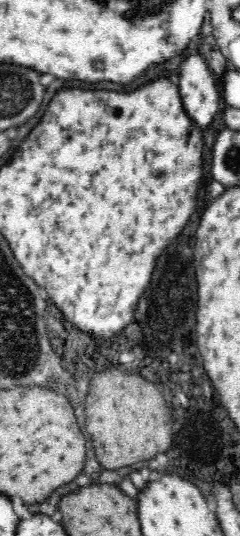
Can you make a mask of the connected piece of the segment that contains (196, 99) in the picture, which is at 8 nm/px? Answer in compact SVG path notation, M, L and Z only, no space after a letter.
M184 55L178 72L178 87L185 113L203 132L212 124L220 106L216 82L200 55Z

